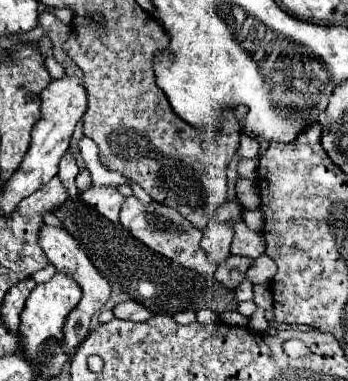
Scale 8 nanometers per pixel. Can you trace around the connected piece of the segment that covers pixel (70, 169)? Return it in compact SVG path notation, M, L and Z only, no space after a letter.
M65 154L65 156L61 158L61 166L59 166L59 174L57 174L57 176L59 176L61 182L65 184L69 198L79 192L79 188L75 186L75 176L77 176L77 174L79 174L79 168L77 168L73 156L71 156L71 154Z

